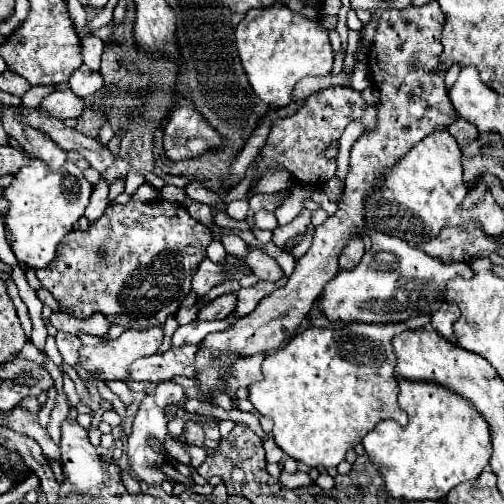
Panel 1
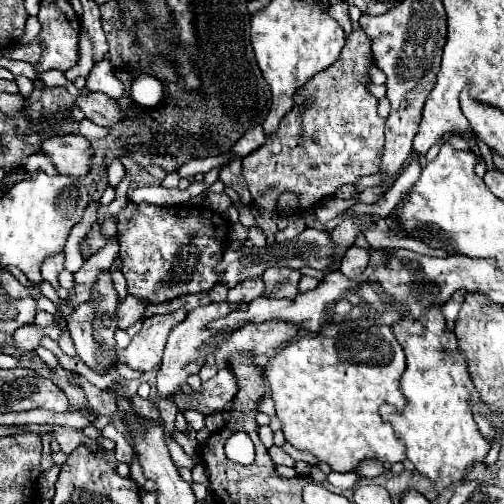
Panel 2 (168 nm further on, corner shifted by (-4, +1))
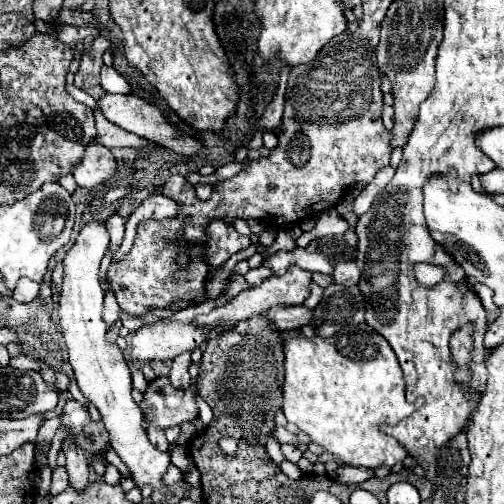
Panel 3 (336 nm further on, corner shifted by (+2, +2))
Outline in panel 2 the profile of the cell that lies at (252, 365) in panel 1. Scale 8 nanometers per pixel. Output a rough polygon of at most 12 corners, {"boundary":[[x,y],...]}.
{"boundary":[[220,369],[200,391],[178,391],[178,411],[212,415],[236,395],[236,377]]}

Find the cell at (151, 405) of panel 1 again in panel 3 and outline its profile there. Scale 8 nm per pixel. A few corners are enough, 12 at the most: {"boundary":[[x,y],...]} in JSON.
{"boundary":[[298,266],[198,316],[210,336],[274,306],[302,304],[312,274]]}

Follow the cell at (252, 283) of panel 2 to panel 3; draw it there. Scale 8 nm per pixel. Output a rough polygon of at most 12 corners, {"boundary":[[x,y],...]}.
{"boundary":[[258,266],[246,272],[246,282],[258,286],[272,270]]}

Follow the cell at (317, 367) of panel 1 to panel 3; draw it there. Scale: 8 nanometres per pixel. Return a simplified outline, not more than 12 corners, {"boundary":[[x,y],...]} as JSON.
{"boundary":[[370,326],[284,342],[282,412],[346,466],[408,456],[412,414]]}

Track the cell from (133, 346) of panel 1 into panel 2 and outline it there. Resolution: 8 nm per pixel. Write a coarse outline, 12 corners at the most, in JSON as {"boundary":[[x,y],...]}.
{"boundary":[[182,307],[146,319],[120,353],[144,373],[162,361],[170,329],[186,319]]}

